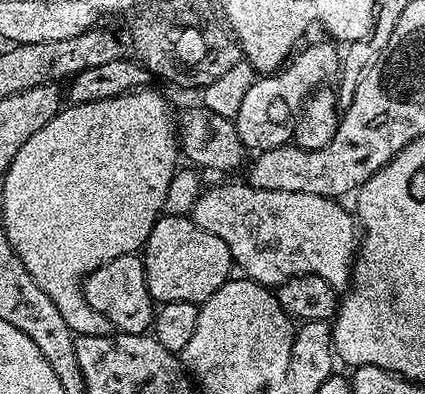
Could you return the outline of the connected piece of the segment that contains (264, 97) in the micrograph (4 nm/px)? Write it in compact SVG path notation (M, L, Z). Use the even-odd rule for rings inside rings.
M327 43L301 47L279 72L261 75L252 83L250 90L246 90L246 98L242 98L234 117L236 130L245 149L265 152L289 143L292 125L301 104L313 90L337 75L342 56L335 43Z

